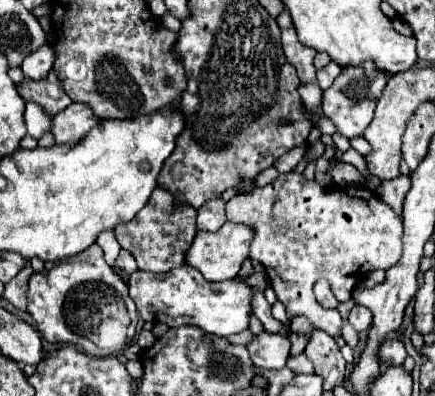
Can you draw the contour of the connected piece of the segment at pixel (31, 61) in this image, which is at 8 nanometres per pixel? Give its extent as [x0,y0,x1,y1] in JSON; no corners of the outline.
[21,44,55,80]

